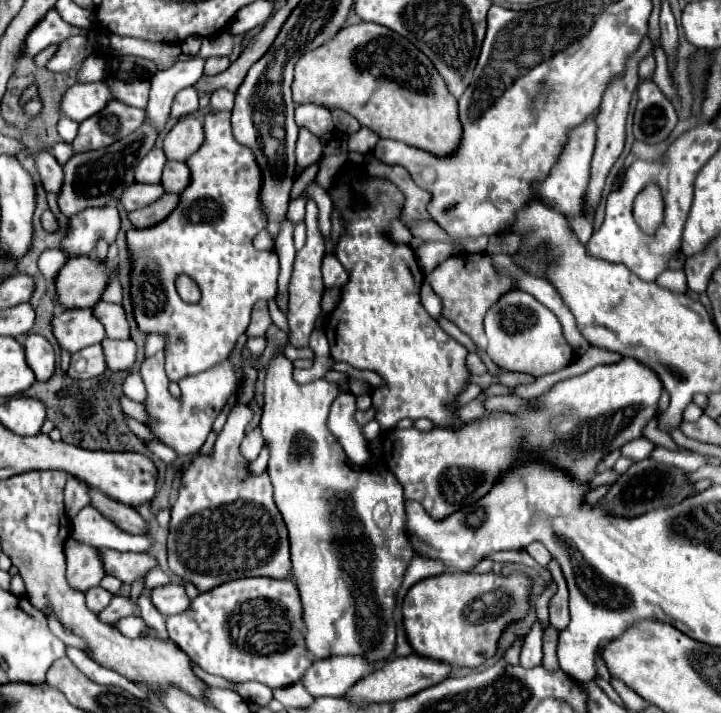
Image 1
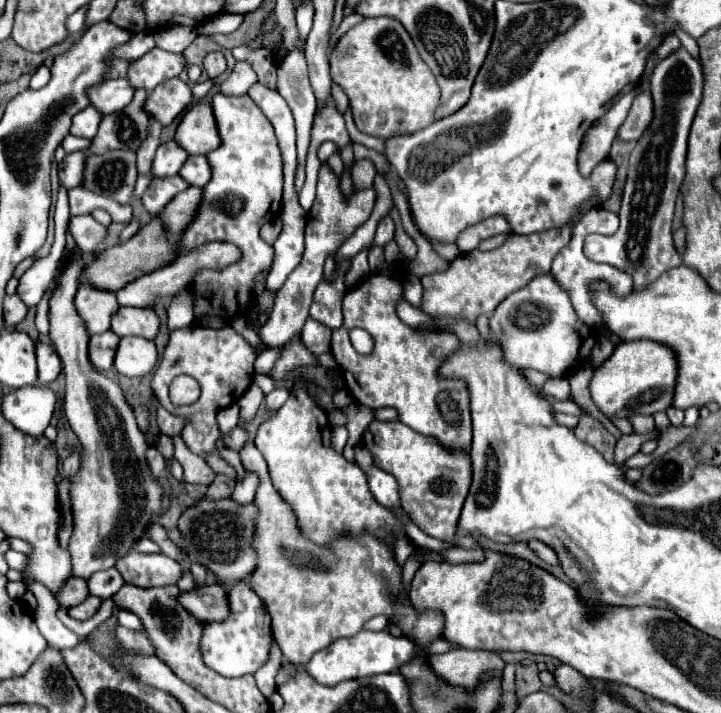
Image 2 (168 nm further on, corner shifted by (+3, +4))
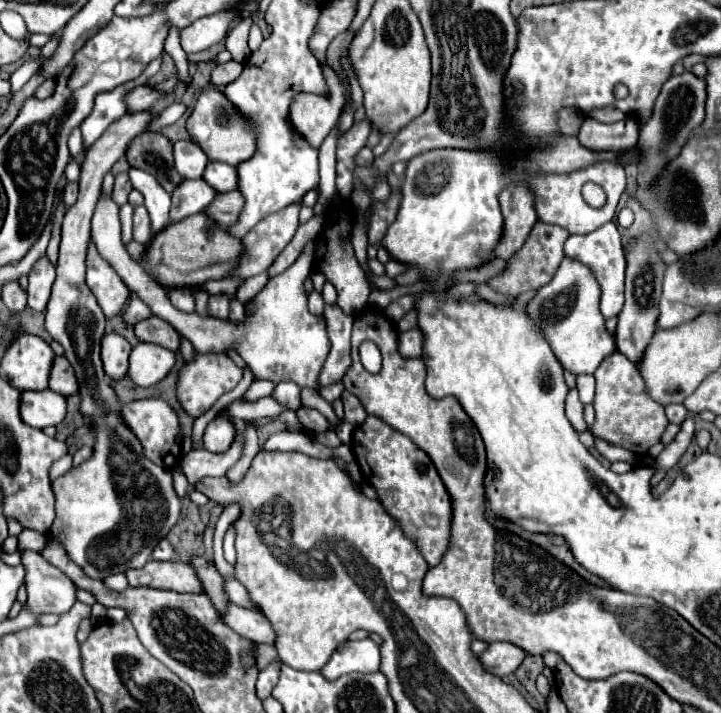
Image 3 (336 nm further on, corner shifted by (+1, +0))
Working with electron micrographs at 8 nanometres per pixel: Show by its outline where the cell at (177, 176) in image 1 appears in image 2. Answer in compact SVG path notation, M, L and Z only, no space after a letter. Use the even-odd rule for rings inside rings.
M189 156L189 162L185 162L179 176L183 176L191 186L205 186L211 178L211 164L205 156Z

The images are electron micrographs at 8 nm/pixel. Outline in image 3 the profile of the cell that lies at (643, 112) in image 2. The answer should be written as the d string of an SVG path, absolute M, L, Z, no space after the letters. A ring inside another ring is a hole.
M627 116L615 124L585 118L579 128L579 142L591 150L627 150L639 138L639 120Z

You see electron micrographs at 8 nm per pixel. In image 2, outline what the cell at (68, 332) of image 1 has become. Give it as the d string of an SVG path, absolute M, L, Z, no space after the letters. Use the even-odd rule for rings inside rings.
M81 282L75 296L75 306L79 314L85 318L89 326L89 334L101 334L109 330L111 316L121 308L113 292L95 288L89 282Z

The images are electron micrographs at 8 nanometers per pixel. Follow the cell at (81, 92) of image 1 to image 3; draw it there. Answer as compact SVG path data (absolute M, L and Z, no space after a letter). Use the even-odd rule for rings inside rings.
M137 86L135 90L129 90L123 96L123 100L127 102L127 112L139 112L139 110L153 108L159 96L161 96L161 92L155 92L149 86Z

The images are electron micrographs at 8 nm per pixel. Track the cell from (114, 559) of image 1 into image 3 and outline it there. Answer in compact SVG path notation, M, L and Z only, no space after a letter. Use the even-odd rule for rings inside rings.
M149 560L139 570L127 570L129 586L149 586L173 592L203 592L195 572L185 562L157 562Z

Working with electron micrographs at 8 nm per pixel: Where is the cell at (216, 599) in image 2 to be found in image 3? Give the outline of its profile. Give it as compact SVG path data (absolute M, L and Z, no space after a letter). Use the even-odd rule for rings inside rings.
M227 602L227 608L221 612L221 618L223 624L227 624L231 630L235 630L247 640L253 640L257 644L275 644L275 632L269 620L257 610L247 610L243 606Z

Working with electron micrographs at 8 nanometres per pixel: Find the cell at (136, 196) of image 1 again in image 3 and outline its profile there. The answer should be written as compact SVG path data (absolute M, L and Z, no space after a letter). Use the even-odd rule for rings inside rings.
M203 180L181 182L173 192L173 198L177 198L177 202L171 208L171 220L177 222L177 220L183 220L191 214L203 212L211 204L215 194L217 192Z

